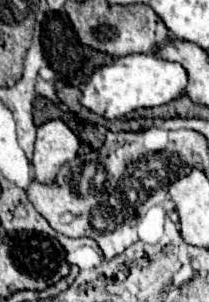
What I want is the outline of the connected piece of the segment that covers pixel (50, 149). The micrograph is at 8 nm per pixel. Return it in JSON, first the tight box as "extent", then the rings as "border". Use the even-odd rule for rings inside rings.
{"extent":[32,119,78,185],"border":[[[60,119],[46,121],[44,125],[40,125],[32,157],[36,181],[52,185],[62,163],[74,159],[78,147],[78,137]]]}

